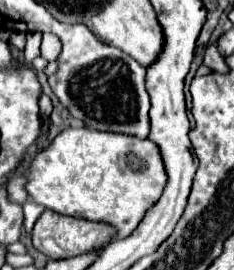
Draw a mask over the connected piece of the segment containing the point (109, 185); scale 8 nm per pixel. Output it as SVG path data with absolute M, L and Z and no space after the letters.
M67 128L33 158L27 192L33 198L33 202L53 212L111 224L117 230L113 240L119 240L127 238L139 226L145 212L159 200L165 184L167 184L167 172L159 146L153 144L149 138L141 140L129 134L99 132L91 128Z

